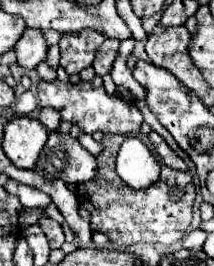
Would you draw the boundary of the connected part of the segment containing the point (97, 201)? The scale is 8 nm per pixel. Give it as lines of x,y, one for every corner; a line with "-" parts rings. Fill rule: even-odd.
104,136
102,146
104,150
100,152
98,160
98,174
90,182
78,184
76,194
78,202
90,212
90,226
94,232
102,232
110,238
110,242
118,248
126,248
138,242
160,242
160,244
174,244
182,240
188,232
190,220
192,220
192,204
194,204
194,184
192,184
192,174
174,170
160,162
160,178
144,188
144,190
134,190
130,188
118,174
116,174
116,154
120,144
126,138
122,136
-
172,186
178,186
184,196
180,202
172,202
168,198
168,190

